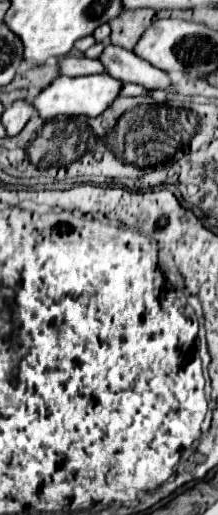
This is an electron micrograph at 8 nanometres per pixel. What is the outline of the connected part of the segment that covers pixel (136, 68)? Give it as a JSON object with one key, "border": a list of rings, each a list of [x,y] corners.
{"border":[[[109,44],[101,58],[99,58],[105,68],[107,68],[107,74],[111,74],[113,78],[121,80],[121,82],[133,82],[133,84],[139,84],[143,86],[147,92],[153,92],[153,90],[167,90],[173,86],[171,82],[171,76],[163,70],[157,70],[155,66],[151,66],[147,60],[135,56],[133,52],[129,50],[123,50],[123,48],[117,48],[113,44]]]}

